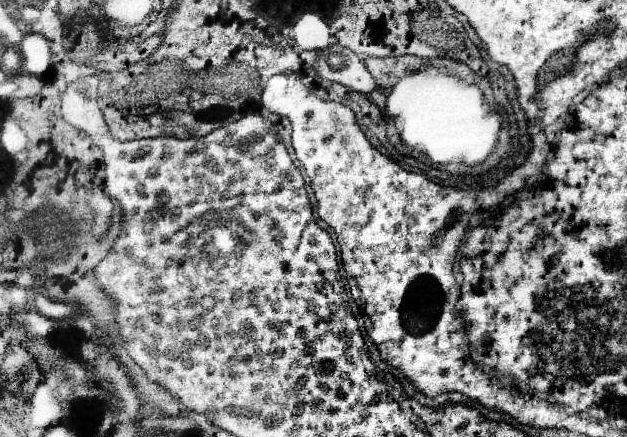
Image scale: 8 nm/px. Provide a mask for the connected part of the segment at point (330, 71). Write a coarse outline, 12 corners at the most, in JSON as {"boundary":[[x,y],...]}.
{"boundary":[[343,47],[325,49],[315,69],[363,95],[381,89],[365,61]]}

